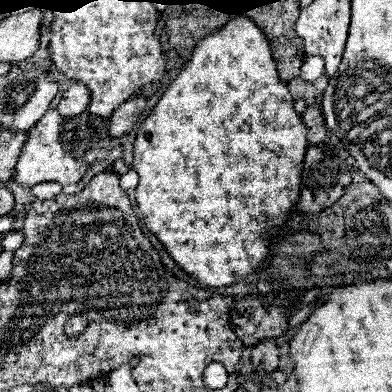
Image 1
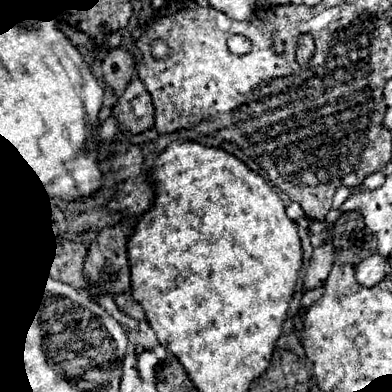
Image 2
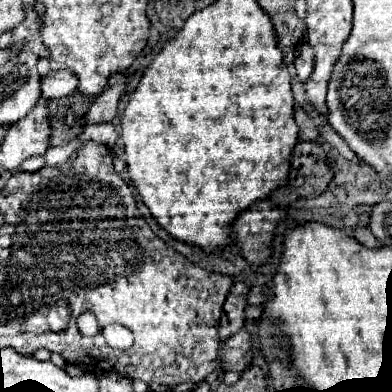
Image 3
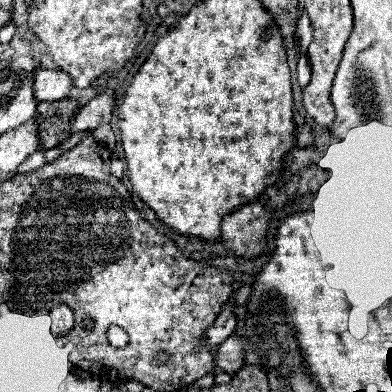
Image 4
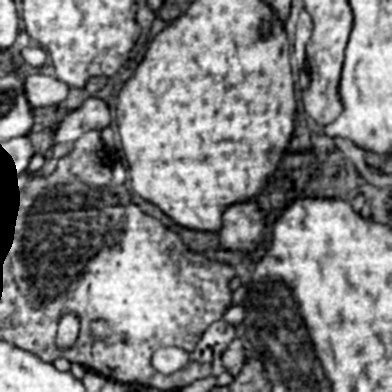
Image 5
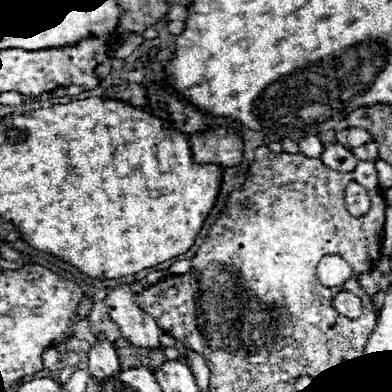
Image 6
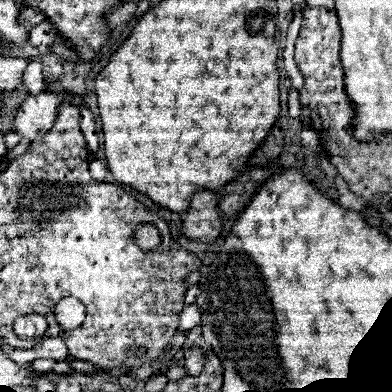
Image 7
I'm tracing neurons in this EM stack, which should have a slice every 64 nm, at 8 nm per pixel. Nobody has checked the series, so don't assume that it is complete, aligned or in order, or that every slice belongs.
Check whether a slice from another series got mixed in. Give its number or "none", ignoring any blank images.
none

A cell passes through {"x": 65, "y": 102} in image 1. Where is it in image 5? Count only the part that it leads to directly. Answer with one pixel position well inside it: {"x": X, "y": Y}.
{"x": 42, "y": 90}

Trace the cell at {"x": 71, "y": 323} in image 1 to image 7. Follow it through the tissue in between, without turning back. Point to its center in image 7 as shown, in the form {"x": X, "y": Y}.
{"x": 32, "y": 326}

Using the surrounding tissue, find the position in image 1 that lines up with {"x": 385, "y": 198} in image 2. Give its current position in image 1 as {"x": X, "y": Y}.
{"x": 35, "y": 169}

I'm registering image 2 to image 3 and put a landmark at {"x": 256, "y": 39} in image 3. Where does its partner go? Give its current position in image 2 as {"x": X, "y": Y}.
{"x": 203, "y": 368}

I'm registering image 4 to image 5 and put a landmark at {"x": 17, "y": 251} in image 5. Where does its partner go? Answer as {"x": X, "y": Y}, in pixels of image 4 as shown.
{"x": 12, "y": 246}

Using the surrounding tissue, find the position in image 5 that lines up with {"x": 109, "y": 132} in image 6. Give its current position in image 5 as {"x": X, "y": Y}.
{"x": 260, "y": 118}

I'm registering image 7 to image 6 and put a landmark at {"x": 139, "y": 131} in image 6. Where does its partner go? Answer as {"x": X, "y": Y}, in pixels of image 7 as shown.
{"x": 239, "y": 147}

